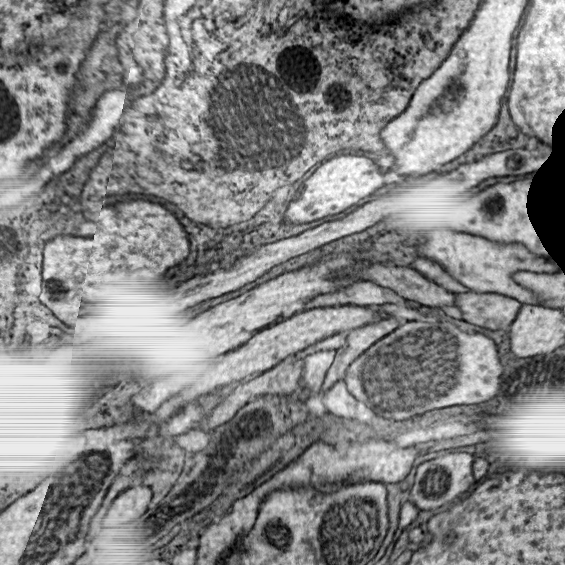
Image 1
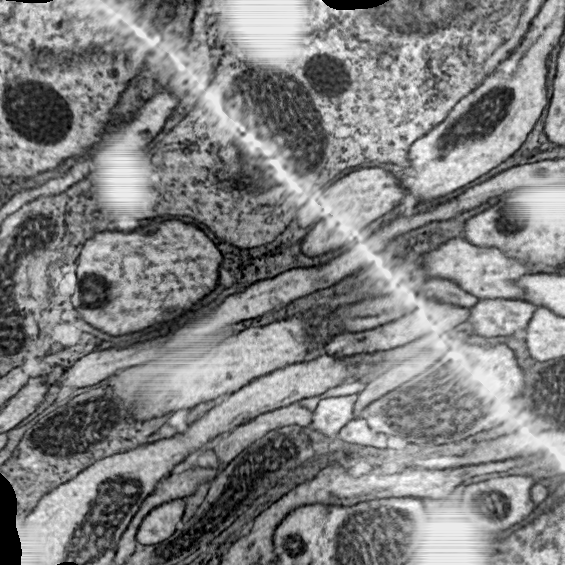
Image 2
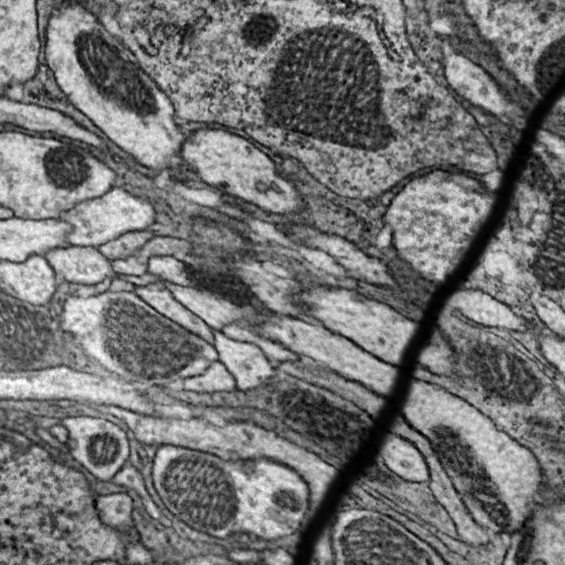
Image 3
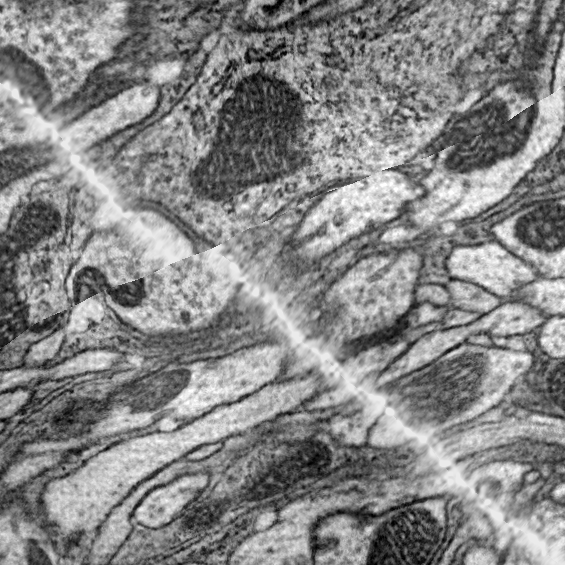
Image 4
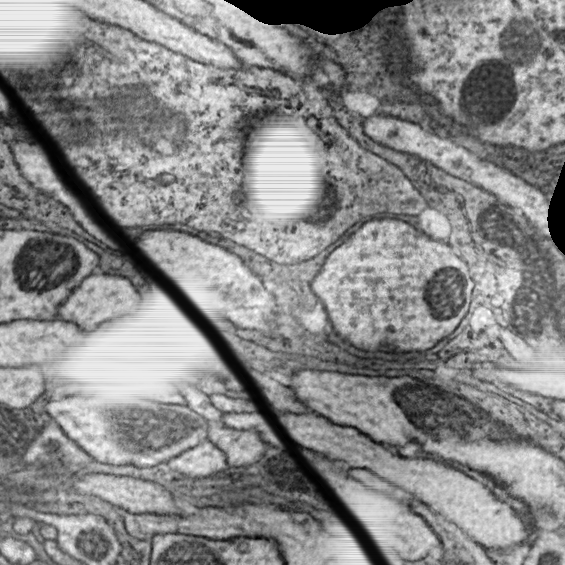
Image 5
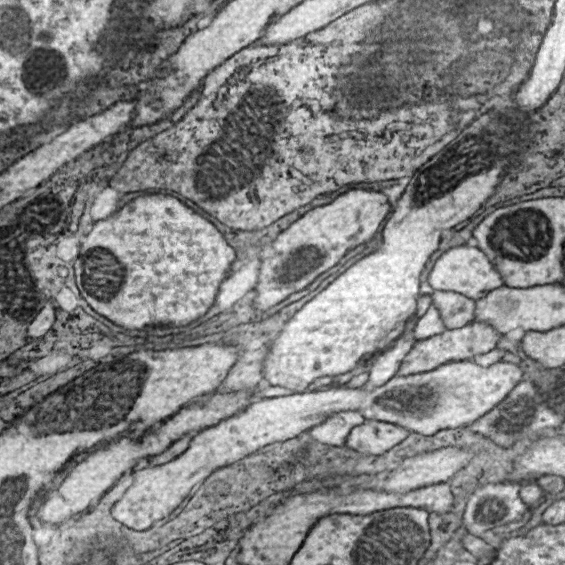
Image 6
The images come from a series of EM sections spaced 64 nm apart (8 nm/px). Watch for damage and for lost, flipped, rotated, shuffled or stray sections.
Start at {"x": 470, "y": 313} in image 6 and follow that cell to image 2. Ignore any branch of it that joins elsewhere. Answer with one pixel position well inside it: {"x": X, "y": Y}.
{"x": 448, "y": 291}

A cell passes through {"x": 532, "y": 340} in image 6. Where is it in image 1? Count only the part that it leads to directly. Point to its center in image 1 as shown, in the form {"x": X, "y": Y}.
{"x": 539, "y": 332}

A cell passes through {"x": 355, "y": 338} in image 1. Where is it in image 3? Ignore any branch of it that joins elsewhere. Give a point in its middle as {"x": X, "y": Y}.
{"x": 160, "y": 299}

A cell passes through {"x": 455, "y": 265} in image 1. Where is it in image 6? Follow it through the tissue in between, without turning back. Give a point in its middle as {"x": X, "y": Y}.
{"x": 465, "y": 269}

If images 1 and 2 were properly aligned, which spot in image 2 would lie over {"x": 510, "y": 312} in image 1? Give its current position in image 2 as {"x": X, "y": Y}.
{"x": 529, "y": 317}

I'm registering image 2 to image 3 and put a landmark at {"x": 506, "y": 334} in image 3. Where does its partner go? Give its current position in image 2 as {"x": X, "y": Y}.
{"x": 62, "y": 395}

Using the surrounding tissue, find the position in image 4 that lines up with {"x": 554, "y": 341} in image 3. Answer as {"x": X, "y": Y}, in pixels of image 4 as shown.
{"x": 35, "y": 380}

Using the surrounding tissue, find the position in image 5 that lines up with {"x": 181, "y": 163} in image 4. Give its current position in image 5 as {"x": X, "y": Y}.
{"x": 341, "y": 186}

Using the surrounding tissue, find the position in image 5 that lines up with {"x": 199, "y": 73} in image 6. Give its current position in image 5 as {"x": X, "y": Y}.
{"x": 335, "y": 99}

